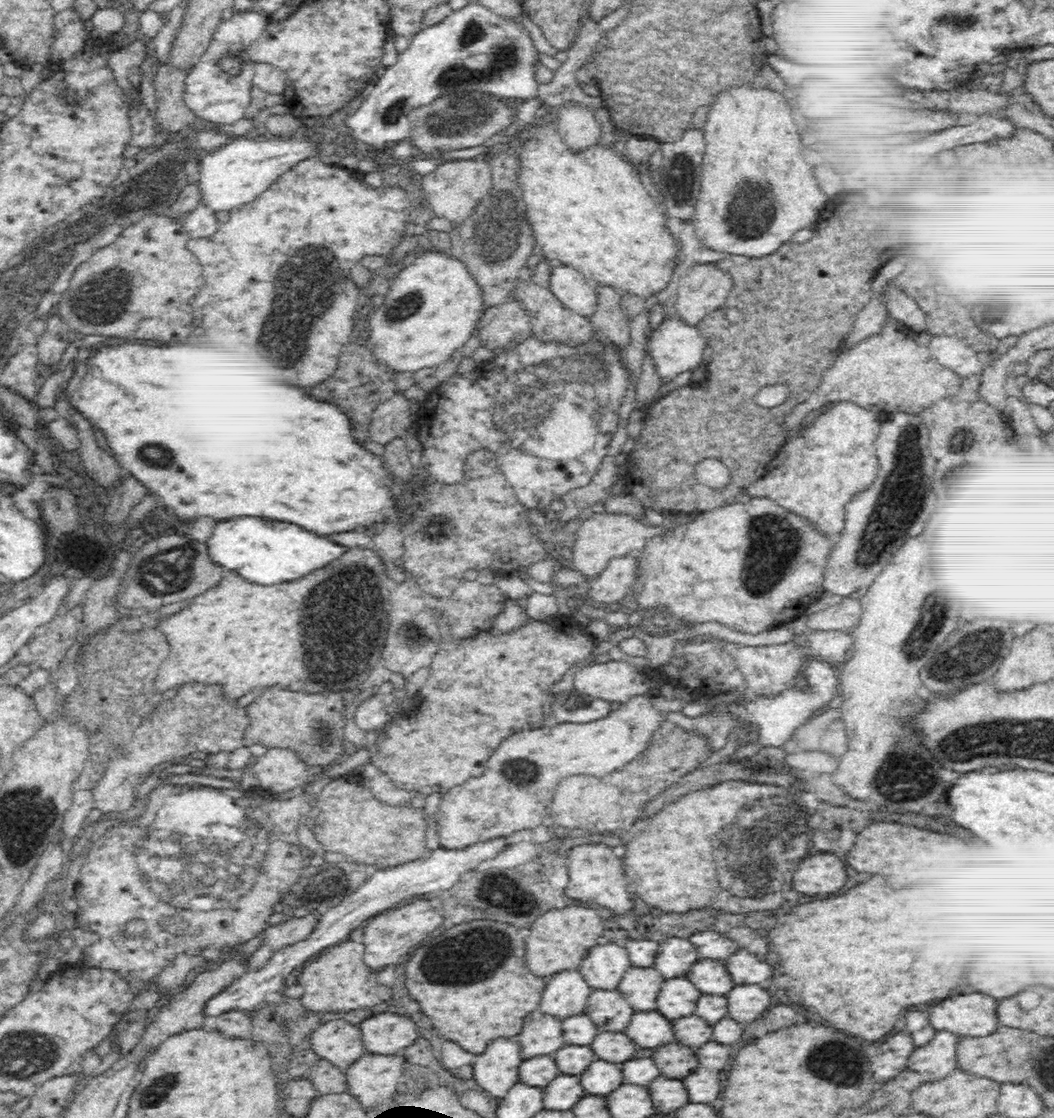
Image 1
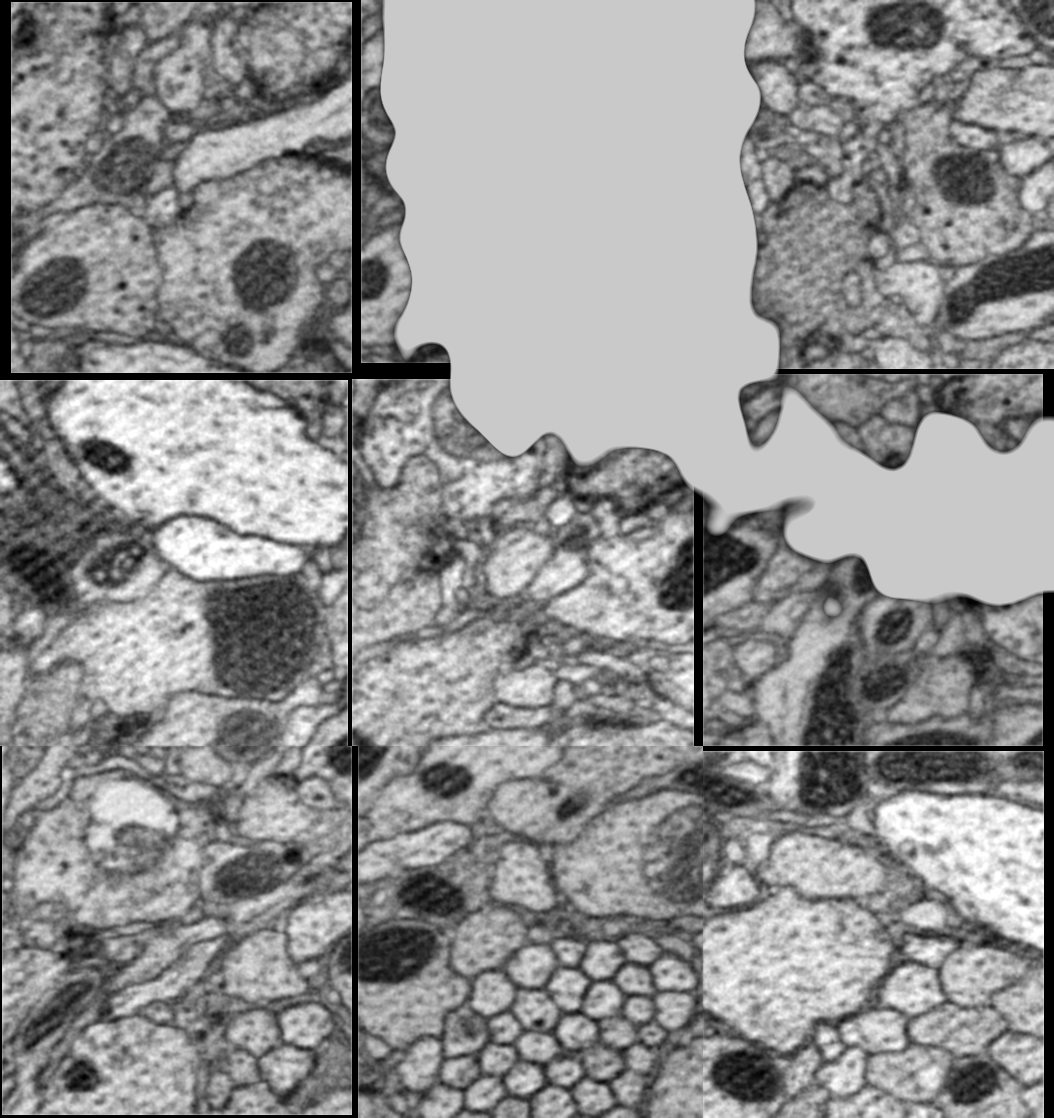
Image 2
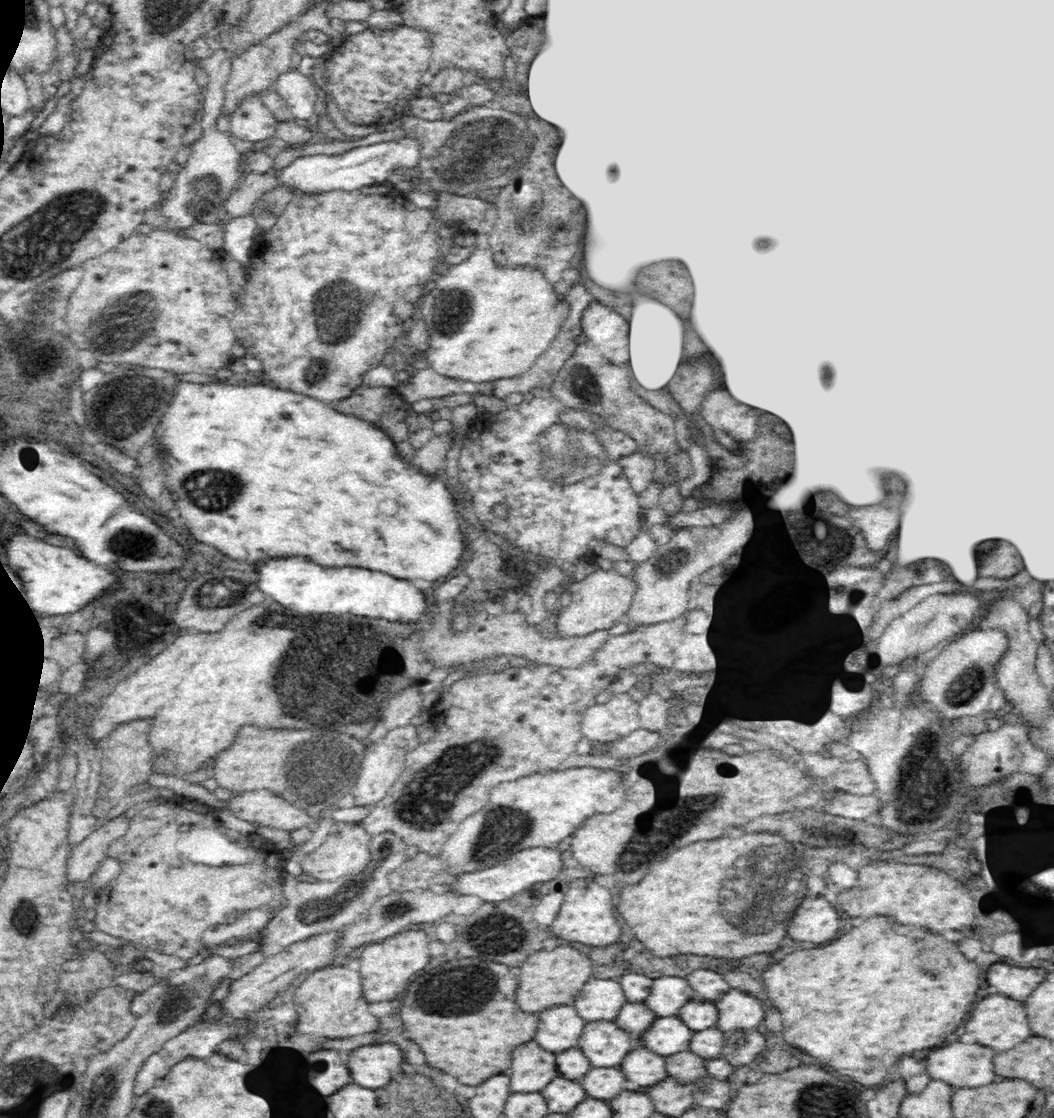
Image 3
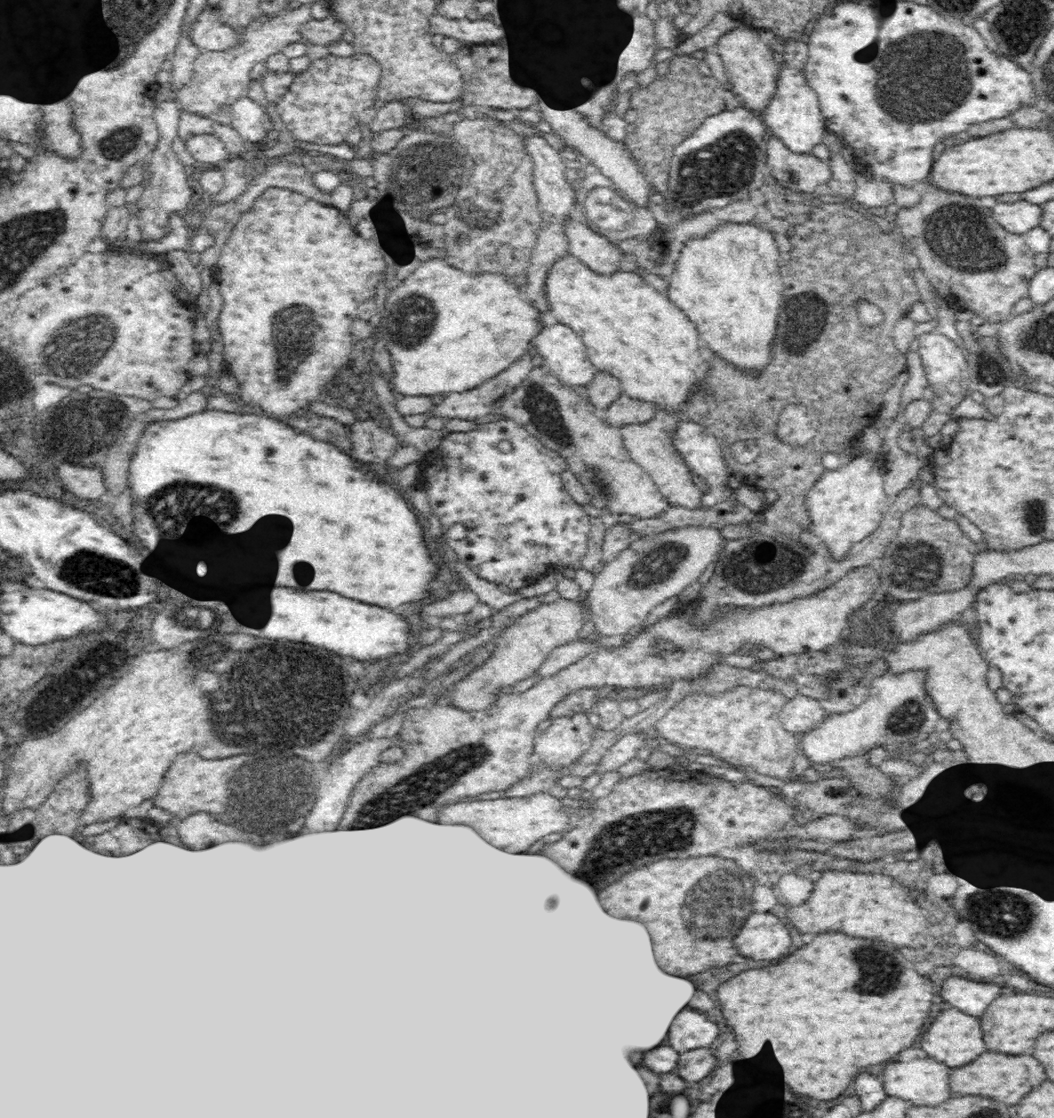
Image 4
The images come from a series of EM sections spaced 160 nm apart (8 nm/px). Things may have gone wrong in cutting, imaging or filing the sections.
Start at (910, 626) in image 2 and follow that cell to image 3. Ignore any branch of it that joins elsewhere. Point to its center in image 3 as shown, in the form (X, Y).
(963, 678)

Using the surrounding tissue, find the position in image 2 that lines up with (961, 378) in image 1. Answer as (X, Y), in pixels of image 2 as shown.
(893, 394)

